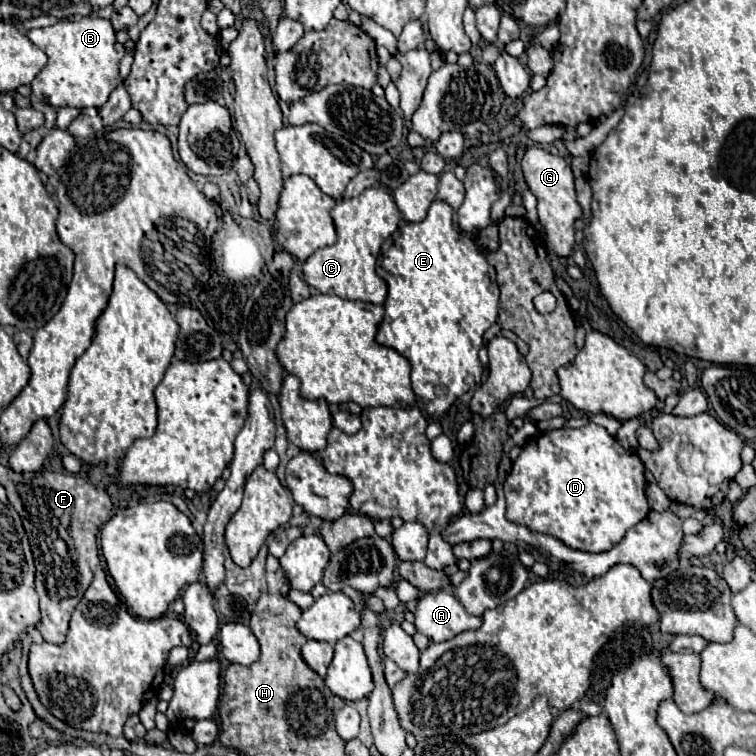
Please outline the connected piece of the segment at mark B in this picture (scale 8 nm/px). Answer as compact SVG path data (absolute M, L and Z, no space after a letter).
M90 14L90 16L84 16L84 18L60 20L52 26L46 26L46 28L32 28L26 34L48 56L48 64L32 80L32 94L38 100L44 100L46 104L50 104L54 108L66 108L66 106L70 106L70 108L88 108L88 106L100 108L100 106L106 104L110 92L116 86L120 86L118 66L120 66L120 60L124 56L124 46L116 40L116 34L114 34L114 28L112 28L110 20Z

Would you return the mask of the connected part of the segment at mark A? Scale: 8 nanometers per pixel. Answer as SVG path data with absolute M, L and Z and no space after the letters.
M448 590L428 592L418 600L414 626L430 642L444 642L464 630L478 630L482 618L470 616Z

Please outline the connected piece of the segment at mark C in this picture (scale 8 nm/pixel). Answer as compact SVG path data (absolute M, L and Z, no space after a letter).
M384 186L366 188L360 196L340 200L332 208L332 220L338 232L338 240L332 246L318 248L302 266L308 286L322 294L336 294L346 300L362 300L382 304L388 294L388 286L376 274L376 258L382 242L396 232L400 224L400 212Z

